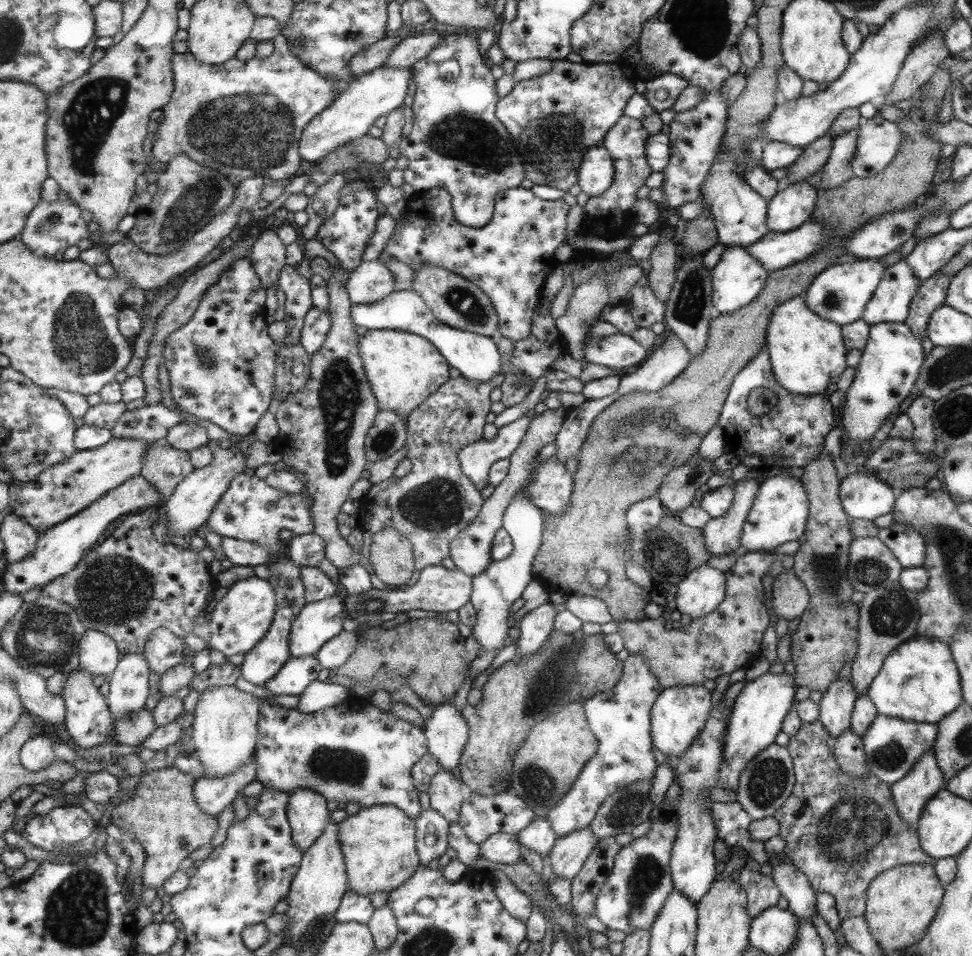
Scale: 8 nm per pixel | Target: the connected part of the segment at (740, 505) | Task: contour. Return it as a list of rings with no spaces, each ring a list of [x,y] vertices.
[[[748,479],[733,484],[732,505],[723,517],[710,519],[702,530],[703,544],[709,556],[723,556],[741,546],[741,530],[752,509],[759,481]]]

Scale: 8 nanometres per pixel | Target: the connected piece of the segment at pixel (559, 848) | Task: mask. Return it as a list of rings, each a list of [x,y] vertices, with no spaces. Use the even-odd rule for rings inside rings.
[[[590,826],[565,838],[558,838],[549,856],[554,874],[572,882],[599,841]]]

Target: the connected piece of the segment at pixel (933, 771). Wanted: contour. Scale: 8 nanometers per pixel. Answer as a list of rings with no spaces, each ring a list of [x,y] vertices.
[[[933,749],[912,766],[911,772],[891,785],[892,801],[900,819],[912,830],[918,828],[924,806],[944,786]]]

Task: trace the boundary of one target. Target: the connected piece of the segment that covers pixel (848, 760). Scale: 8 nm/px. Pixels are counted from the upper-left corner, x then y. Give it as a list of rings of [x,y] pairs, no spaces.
[[[848,728],[833,739],[835,739],[835,743],[833,743],[832,756],[840,769],[850,778],[866,776],[868,768],[861,736]]]

